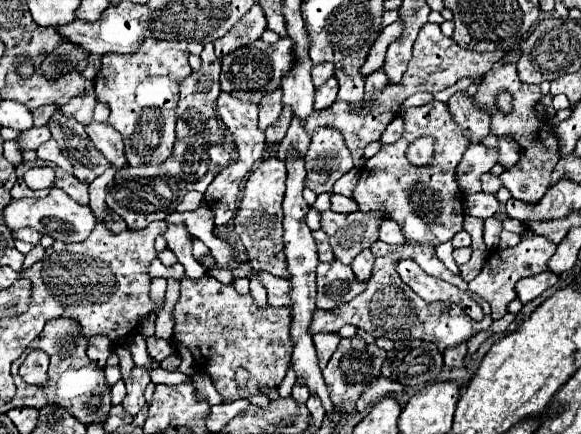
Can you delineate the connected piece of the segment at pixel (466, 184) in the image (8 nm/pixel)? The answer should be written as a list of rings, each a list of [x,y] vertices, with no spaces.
[[[469,145],[469,149],[465,151],[461,163],[457,165],[455,177],[457,177],[457,185],[469,195],[469,193],[477,193],[481,191],[481,175],[487,173],[493,165],[497,163],[497,149],[485,147],[485,145]]]

